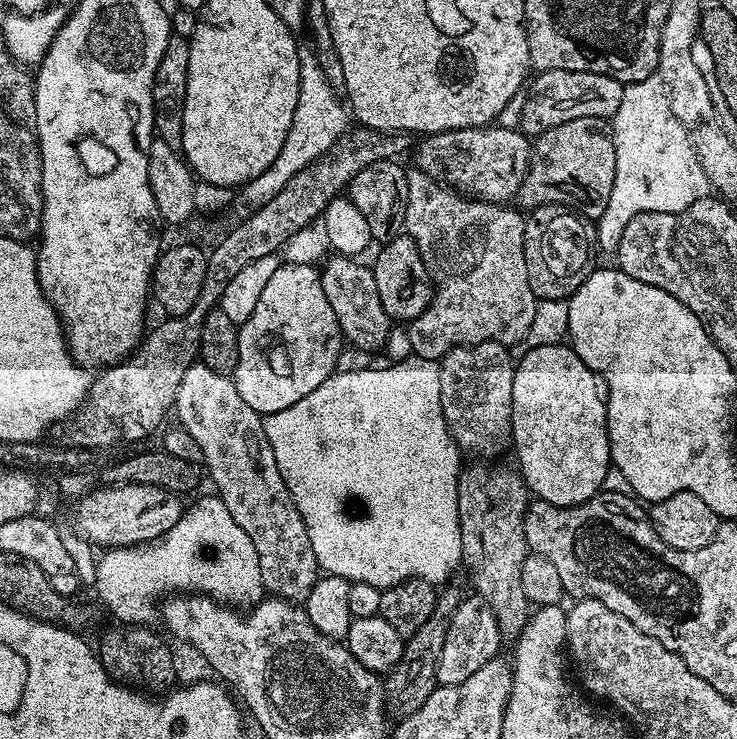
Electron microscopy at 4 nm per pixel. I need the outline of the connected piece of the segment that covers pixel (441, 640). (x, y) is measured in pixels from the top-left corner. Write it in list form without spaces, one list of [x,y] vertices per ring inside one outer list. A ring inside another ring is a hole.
[[[441,591],[436,598],[434,614],[414,630],[414,634],[404,641],[402,658],[396,667],[386,676],[386,708],[393,717],[403,718],[414,714],[430,694],[438,687],[436,675],[438,674],[438,658],[442,658],[442,646],[446,642],[448,619],[460,604],[461,593]]]

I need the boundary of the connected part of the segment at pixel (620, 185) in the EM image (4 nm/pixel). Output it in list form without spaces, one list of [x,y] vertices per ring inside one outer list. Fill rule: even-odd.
[[[659,75],[646,78],[642,82],[627,85],[622,94],[622,106],[618,106],[616,115],[611,117],[610,127],[614,138],[614,186],[610,190],[610,198],[606,202],[606,210],[598,217],[600,229],[595,229],[594,236],[606,251],[615,253],[620,246],[622,230],[634,218],[643,212],[681,212],[703,196],[709,195],[710,185],[706,178],[706,170],[702,170],[702,162],[698,162],[698,154],[688,137],[688,131],[674,118],[674,110],[670,106],[668,87]]]

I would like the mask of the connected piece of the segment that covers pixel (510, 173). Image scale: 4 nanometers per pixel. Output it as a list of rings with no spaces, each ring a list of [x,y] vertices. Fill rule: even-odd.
[[[499,126],[434,132],[421,140],[416,148],[415,167],[419,171],[465,196],[489,202],[508,202],[519,193],[534,155],[525,133]]]

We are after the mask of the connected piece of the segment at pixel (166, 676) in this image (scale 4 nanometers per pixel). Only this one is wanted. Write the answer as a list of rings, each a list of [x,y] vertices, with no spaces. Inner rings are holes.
[[[121,623],[116,627],[120,628],[108,628],[101,634],[100,648],[98,647],[102,666],[113,680],[148,694],[160,694],[171,689],[177,680],[176,664],[168,649],[169,641],[159,631],[156,633],[152,626]]]

